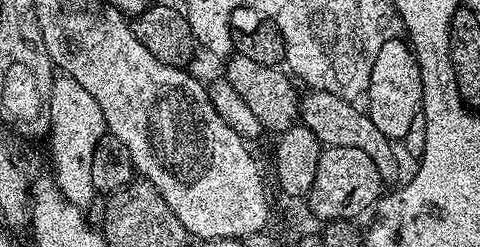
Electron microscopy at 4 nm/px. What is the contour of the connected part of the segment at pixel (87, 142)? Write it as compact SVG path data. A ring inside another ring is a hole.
M56 75L53 82L53 94L49 102L51 111L51 164L55 167L53 179L61 194L70 204L76 204L84 210L90 209L91 203L97 199L93 186L93 150L97 150L97 142L108 135L107 123L101 114L101 106L97 106L97 98L81 86L72 76Z

